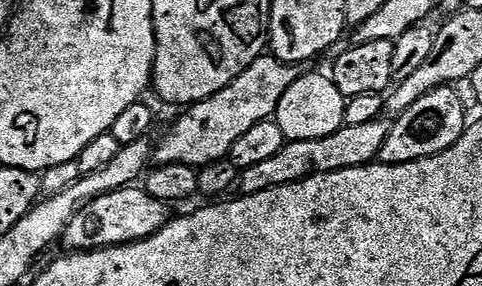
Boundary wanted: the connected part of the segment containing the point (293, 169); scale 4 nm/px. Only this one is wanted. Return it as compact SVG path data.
M380 118L367 124L343 126L331 136L319 140L288 142L270 160L253 165L242 171L239 178L240 191L246 194L269 190L271 187L286 186L289 183L301 182L313 173L330 174L333 171L346 170L374 163L381 153L382 146L390 134L392 121Z

